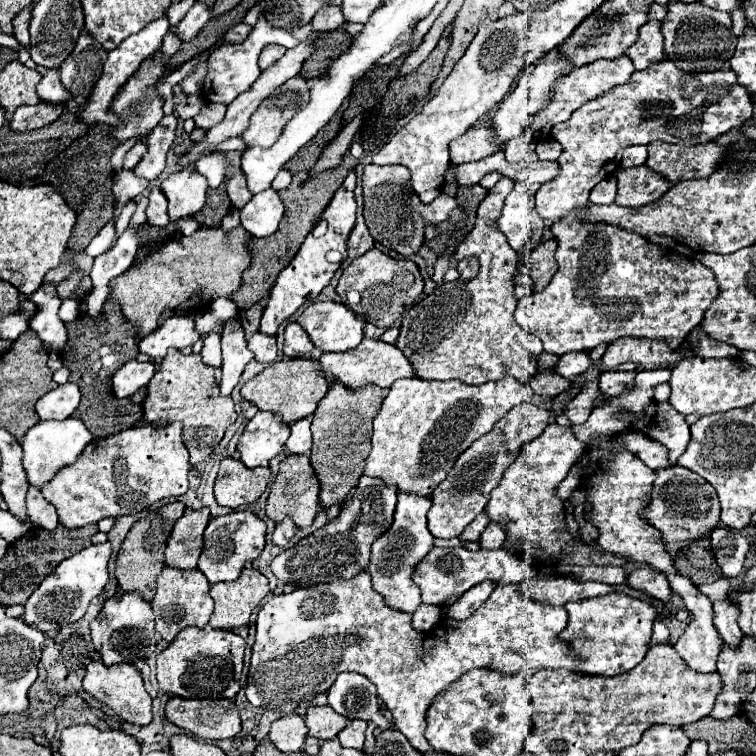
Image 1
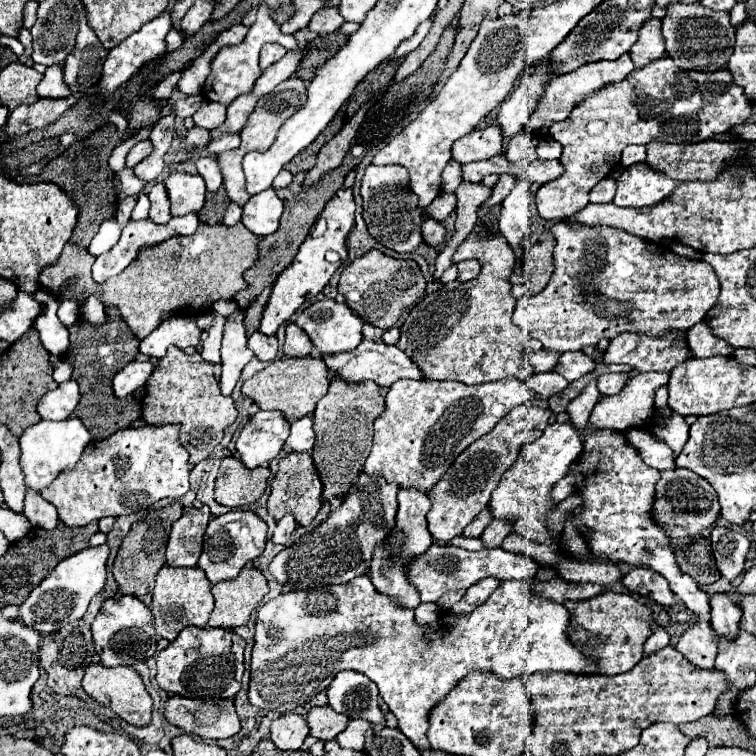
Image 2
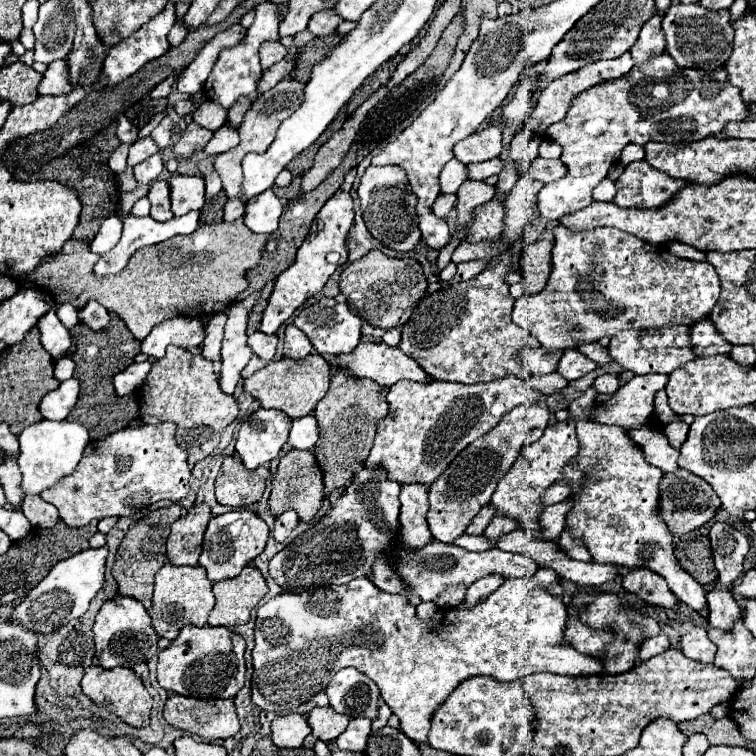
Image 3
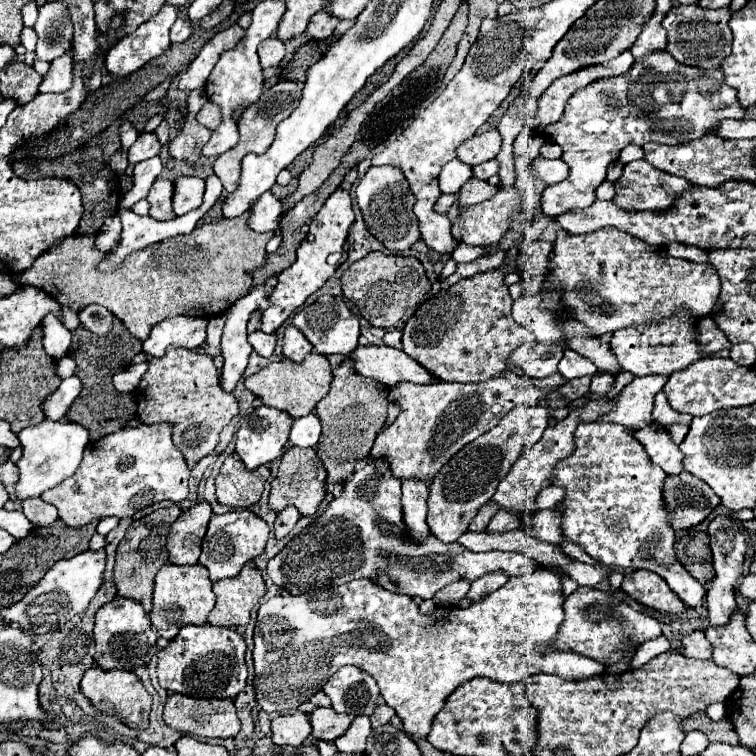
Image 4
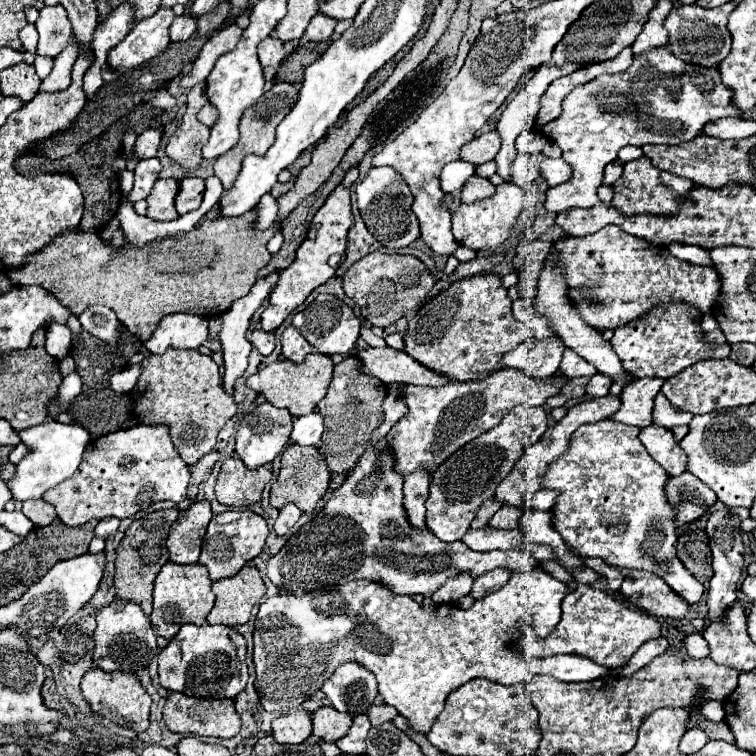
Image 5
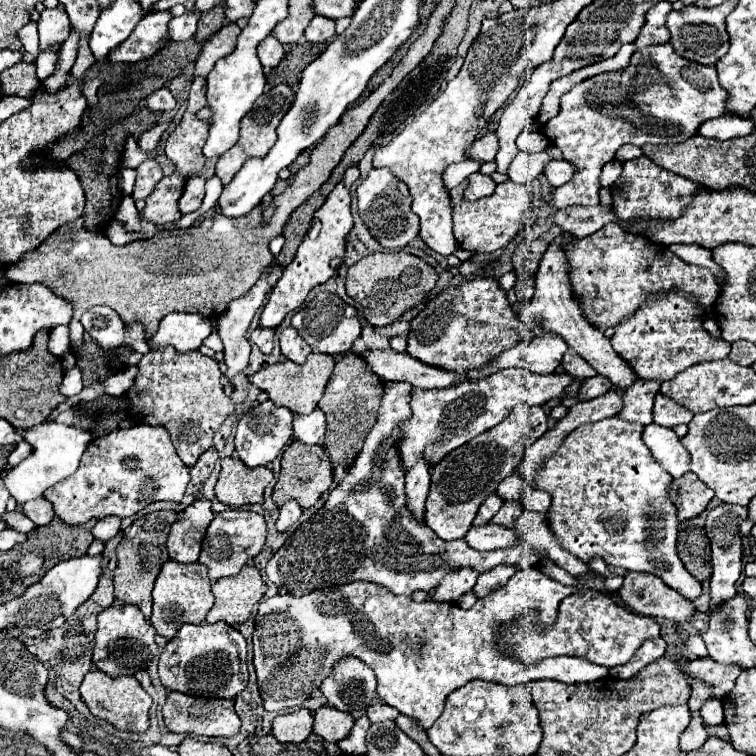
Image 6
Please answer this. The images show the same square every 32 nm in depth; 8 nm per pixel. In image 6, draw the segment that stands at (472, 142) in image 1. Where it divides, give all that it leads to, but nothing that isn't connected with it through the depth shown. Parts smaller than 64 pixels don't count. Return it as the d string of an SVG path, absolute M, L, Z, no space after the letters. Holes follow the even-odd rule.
M488 132L484 136L480 136L470 148L468 148L468 158L470 160L478 160L478 162L490 162L494 160L498 152L498 136L494 132Z

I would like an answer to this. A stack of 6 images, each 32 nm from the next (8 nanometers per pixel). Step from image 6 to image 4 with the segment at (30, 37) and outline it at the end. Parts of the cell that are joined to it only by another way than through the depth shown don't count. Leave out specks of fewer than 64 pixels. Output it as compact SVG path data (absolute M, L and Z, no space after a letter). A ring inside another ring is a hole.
M24 28L22 34L20 34L20 42L24 44L24 48L28 52L34 52L34 46L36 46L36 32L34 32L34 28Z

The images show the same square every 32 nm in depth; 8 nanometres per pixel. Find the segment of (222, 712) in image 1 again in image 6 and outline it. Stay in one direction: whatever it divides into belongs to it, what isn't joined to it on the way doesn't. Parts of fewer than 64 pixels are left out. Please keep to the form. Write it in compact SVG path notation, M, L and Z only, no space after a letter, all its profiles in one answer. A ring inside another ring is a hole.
M170 692L162 708L164 724L170 732L192 734L192 736L234 736L240 730L240 718L234 710L234 700L218 698L190 698L180 692Z

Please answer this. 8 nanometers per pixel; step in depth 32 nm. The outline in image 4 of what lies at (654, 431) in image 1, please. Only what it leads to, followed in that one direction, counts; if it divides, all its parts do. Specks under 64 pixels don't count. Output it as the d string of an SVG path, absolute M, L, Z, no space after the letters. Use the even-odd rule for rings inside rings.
M672 424L672 426L666 428L666 432L670 434L674 444L680 444L686 438L686 434L688 434L688 426L686 424Z

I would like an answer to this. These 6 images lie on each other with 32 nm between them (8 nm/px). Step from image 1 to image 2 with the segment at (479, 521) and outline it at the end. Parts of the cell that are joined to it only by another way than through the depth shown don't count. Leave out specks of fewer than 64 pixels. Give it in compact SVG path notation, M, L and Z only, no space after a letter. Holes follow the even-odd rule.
M484 508L484 510L464 528L462 536L466 536L466 538L478 538L478 536L484 532L484 528L490 524L490 520L492 520L492 516L490 516L488 508Z

